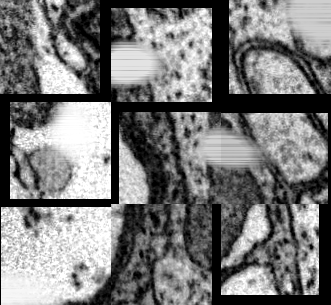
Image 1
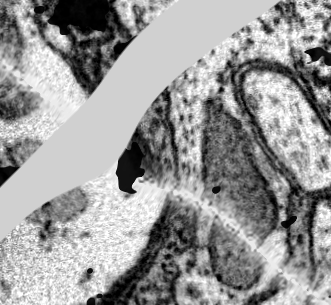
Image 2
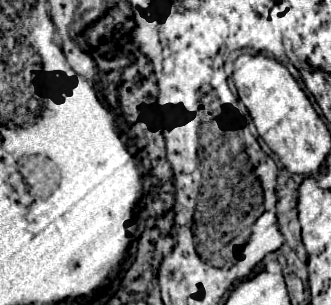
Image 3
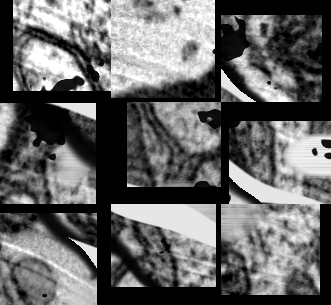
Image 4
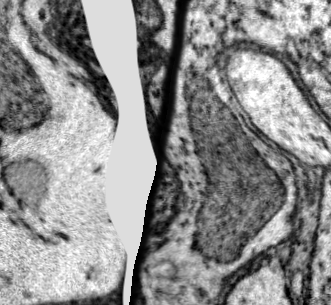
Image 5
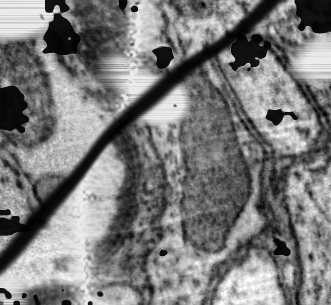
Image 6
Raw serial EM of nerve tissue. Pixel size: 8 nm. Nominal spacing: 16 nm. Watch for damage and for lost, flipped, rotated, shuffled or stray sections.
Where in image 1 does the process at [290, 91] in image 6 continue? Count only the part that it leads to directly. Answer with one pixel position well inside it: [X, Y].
[284, 132]

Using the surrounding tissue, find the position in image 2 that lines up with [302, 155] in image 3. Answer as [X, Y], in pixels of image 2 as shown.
[315, 173]

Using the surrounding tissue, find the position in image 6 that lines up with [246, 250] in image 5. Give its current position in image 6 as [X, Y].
[230, 240]

